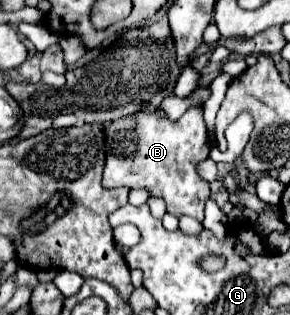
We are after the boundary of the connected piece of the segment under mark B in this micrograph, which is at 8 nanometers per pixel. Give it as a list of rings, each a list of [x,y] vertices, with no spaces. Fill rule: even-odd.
[[[191,107],[179,121],[167,121],[161,109],[143,109],[107,123],[103,133],[107,137],[107,161],[101,179],[105,189],[147,189],[151,197],[161,197],[165,201],[169,215],[177,219],[187,215],[203,221],[203,209],[211,187],[199,177],[197,165],[209,157],[211,141],[201,107]]]

